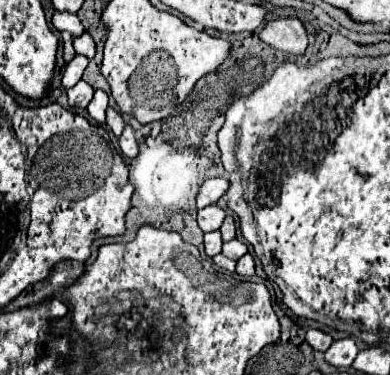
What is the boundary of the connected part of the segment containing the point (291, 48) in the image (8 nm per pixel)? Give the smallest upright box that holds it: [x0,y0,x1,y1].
[259,17,307,55]

